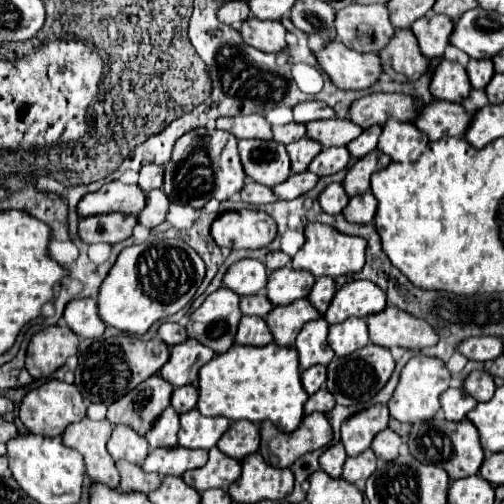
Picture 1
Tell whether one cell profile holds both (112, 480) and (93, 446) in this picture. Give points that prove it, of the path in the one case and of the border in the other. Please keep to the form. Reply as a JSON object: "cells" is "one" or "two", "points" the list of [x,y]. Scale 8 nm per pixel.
{"cells":"one","points":[[100,465]]}

